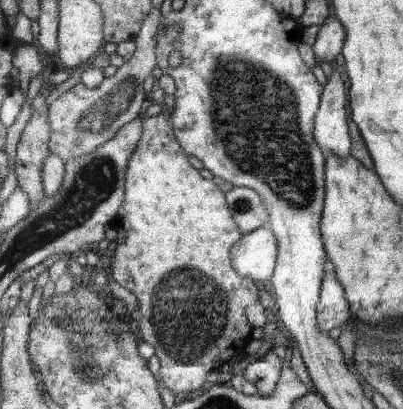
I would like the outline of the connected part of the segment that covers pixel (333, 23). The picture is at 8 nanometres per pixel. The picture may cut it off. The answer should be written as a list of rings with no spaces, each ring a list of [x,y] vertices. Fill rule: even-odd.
[[[329,16],[319,26],[315,44],[312,51],[318,62],[328,62],[333,65],[335,57],[342,49],[345,30],[341,28],[339,20],[335,16]]]

